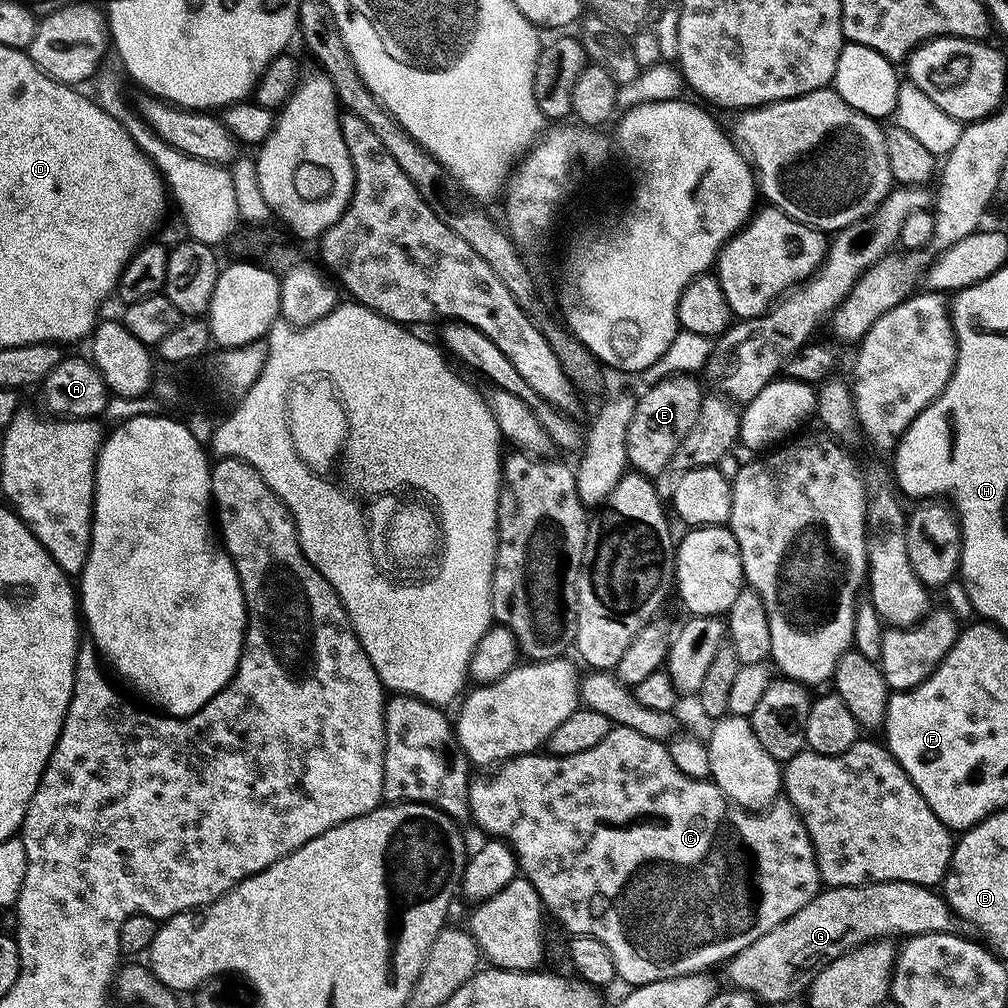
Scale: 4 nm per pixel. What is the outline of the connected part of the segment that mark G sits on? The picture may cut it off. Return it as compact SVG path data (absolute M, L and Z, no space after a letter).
M877 880L841 888L825 887L802 910L774 926L774 930L766 930L766 934L751 940L727 961L727 983L751 992L757 1001L780 1004L800 991L803 993L817 972L851 948L881 938L894 938L898 932L907 938L927 932L960 934L965 928L964 921L943 895L927 884Z

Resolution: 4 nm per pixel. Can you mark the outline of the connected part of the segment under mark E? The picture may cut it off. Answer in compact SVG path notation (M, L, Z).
M692 374L667 376L665 380L645 387L644 393L639 393L634 418L630 418L630 430L626 436L628 462L635 471L649 478L660 476L670 458L674 458L674 450L678 450L682 438L690 434L690 426L694 426L706 395L696 379Z

